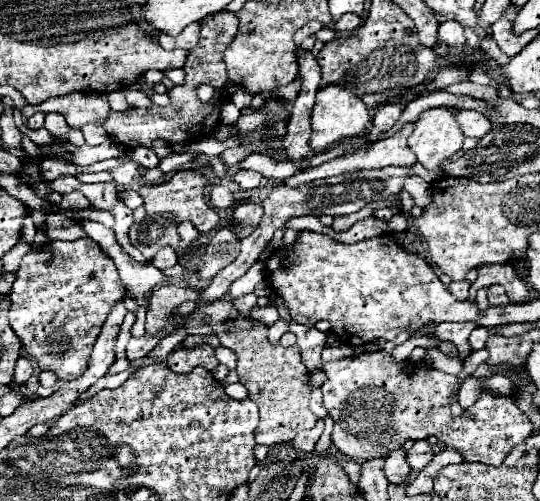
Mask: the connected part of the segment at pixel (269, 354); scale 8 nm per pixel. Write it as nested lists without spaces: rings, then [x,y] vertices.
[[[216,300],[194,312],[176,328],[186,328],[188,335],[214,334],[220,338],[220,344],[230,348],[238,356],[236,372],[240,382],[246,386],[248,396],[258,404],[260,424],[254,432],[256,444],[282,444],[292,442],[300,430],[312,428],[316,416],[308,408],[310,384],[308,370],[300,360],[298,346],[272,346],[268,342],[268,326],[252,318],[242,318],[236,314],[234,306],[228,300]]]

